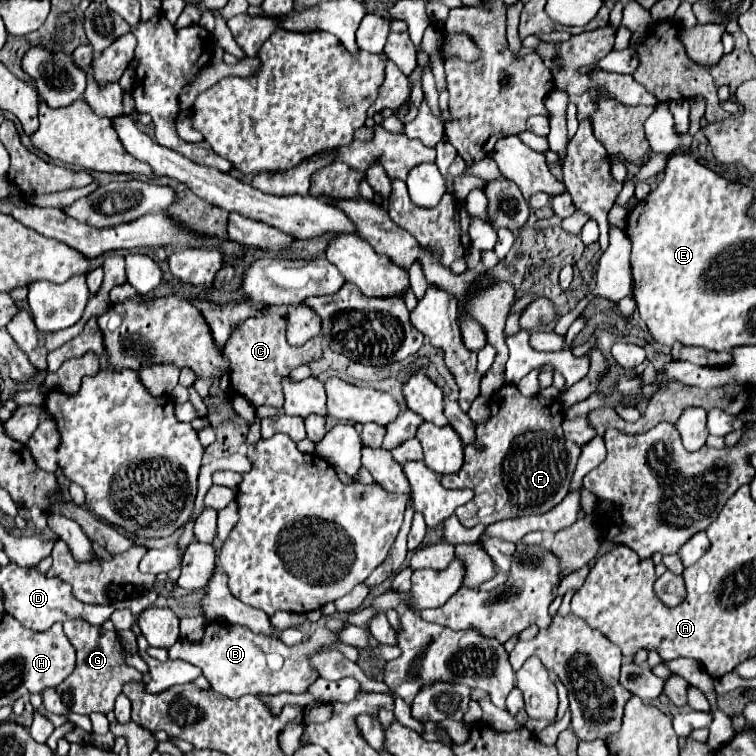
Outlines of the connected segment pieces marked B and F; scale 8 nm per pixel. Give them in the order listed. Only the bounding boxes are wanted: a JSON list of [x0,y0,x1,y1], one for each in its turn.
[[169,622,335,698],[439,384,581,528]]

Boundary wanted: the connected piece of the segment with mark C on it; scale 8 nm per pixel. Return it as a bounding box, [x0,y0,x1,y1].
[223,312,323,410]

